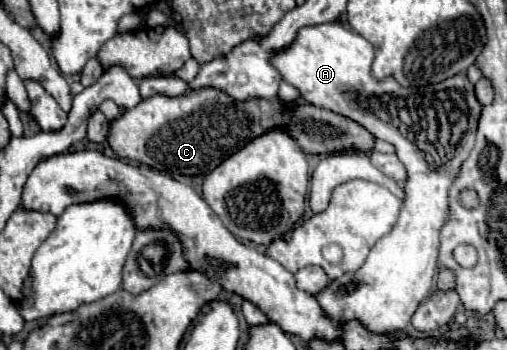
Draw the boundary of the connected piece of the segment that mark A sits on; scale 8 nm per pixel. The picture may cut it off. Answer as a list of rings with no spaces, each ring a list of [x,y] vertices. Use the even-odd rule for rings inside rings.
[[[329,22],[301,28],[291,48],[279,52],[273,64],[309,104],[351,118],[375,138],[393,144],[407,170],[405,198],[393,230],[371,248],[357,272],[333,280],[317,294],[321,308],[333,320],[359,318],[373,332],[393,334],[409,324],[415,308],[431,294],[439,232],[449,220],[449,188],[475,146],[483,106],[465,72],[437,84],[403,88],[393,76],[377,80],[371,72],[373,58],[373,44],[341,22]]]

